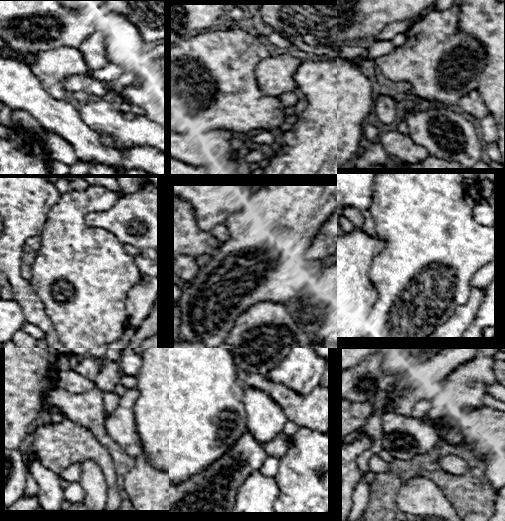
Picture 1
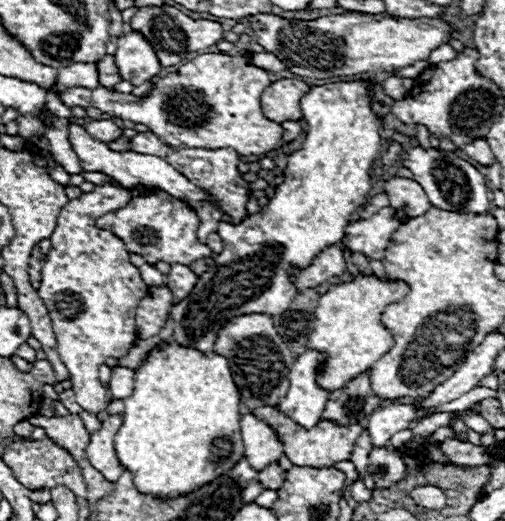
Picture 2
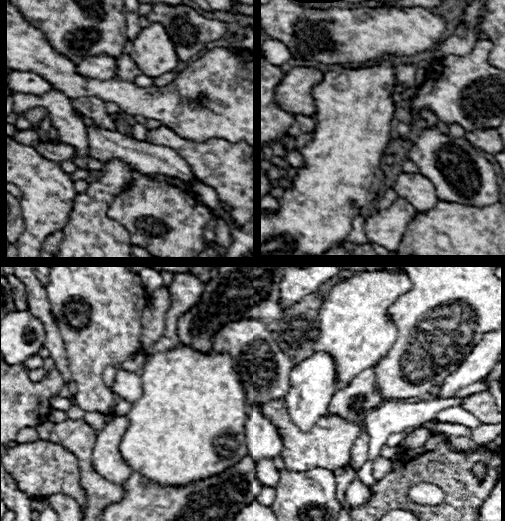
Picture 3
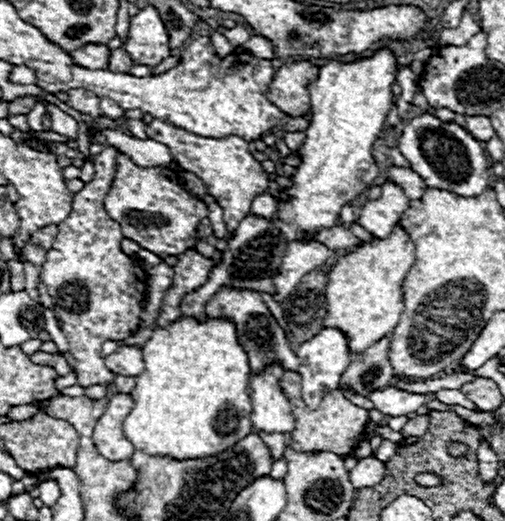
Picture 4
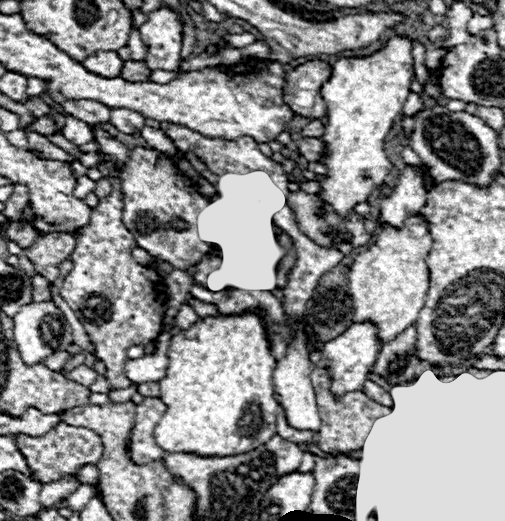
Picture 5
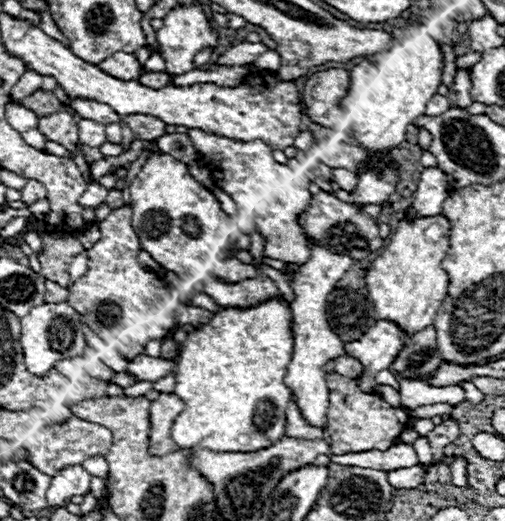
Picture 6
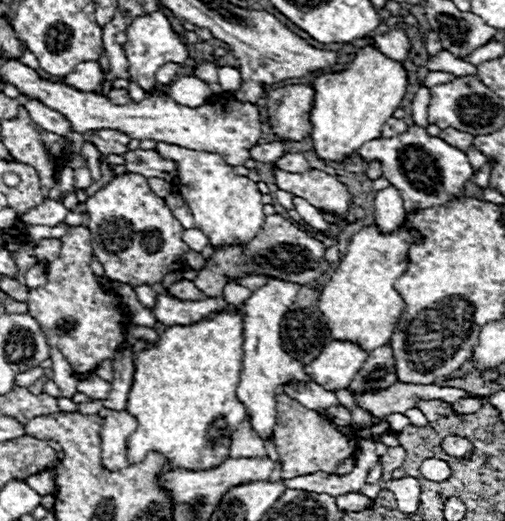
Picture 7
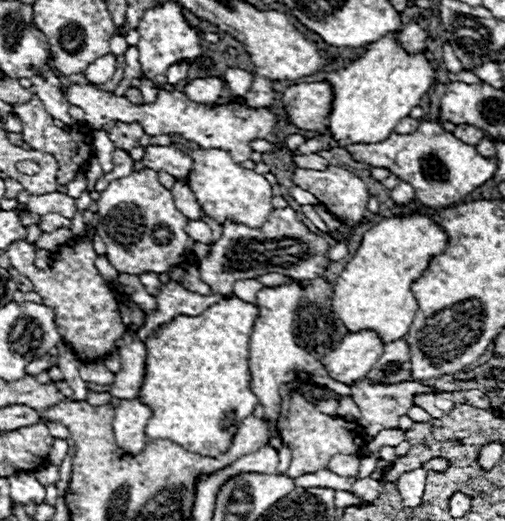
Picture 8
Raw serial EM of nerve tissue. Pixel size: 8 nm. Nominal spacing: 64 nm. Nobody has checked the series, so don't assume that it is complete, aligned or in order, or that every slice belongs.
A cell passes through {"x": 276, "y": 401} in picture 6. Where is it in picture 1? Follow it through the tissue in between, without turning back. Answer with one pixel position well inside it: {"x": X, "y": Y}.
{"x": 185, "y": 407}

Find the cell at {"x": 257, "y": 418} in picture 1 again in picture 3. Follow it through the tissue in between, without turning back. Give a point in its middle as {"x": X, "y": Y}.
{"x": 260, "y": 440}

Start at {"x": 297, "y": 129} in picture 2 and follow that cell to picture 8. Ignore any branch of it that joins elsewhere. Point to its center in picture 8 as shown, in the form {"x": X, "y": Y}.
{"x": 312, "y": 162}

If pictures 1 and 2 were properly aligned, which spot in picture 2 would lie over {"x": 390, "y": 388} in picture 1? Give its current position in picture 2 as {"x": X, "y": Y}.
{"x": 372, "y": 417}

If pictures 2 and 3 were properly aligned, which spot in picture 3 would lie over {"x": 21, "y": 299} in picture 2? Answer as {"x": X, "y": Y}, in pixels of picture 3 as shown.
{"x": 28, "y": 303}

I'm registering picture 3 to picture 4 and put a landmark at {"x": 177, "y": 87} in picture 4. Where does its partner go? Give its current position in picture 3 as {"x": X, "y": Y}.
{"x": 188, "y": 96}

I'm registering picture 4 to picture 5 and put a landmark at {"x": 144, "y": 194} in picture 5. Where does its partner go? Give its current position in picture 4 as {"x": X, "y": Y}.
{"x": 129, "y": 185}

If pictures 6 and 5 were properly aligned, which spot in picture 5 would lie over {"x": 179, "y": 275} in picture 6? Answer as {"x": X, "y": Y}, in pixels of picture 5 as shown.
{"x": 170, "y": 268}

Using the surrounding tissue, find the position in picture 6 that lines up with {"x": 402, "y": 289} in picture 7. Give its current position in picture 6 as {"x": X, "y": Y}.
{"x": 452, "y": 263}

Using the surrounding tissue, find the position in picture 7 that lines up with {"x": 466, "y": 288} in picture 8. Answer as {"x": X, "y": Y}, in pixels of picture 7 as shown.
{"x": 455, "y": 281}

